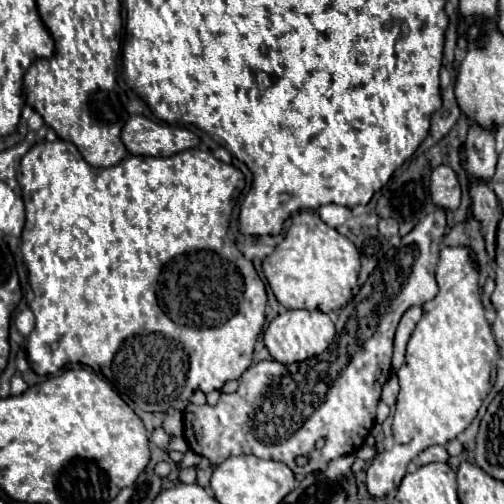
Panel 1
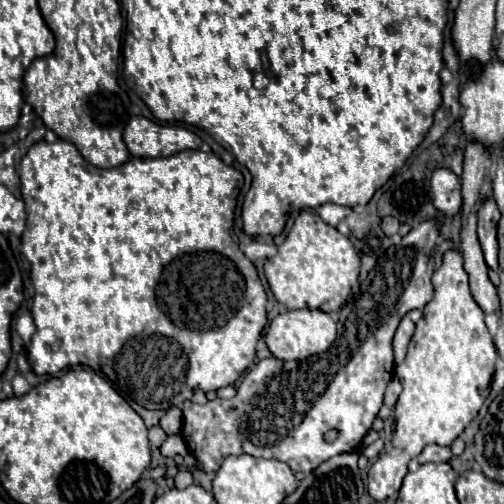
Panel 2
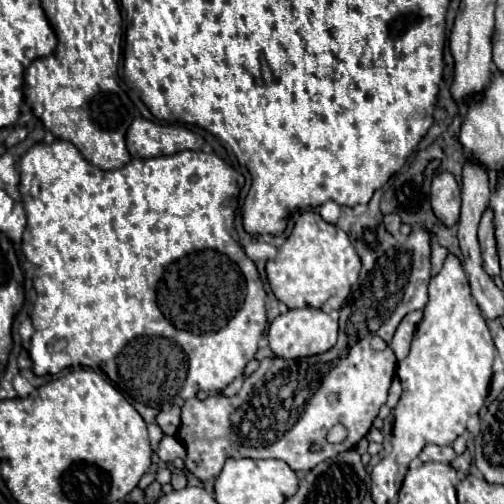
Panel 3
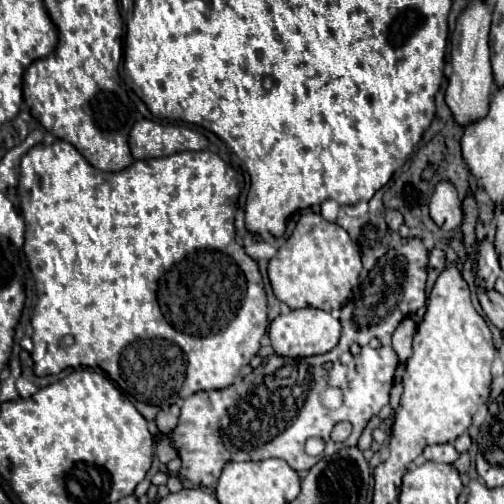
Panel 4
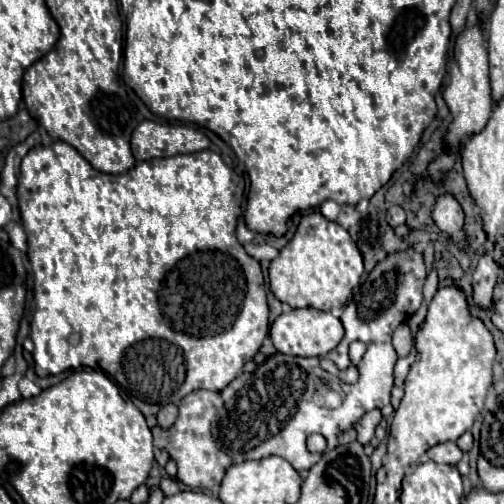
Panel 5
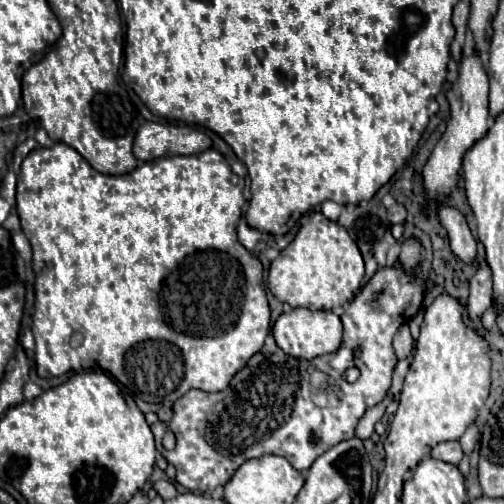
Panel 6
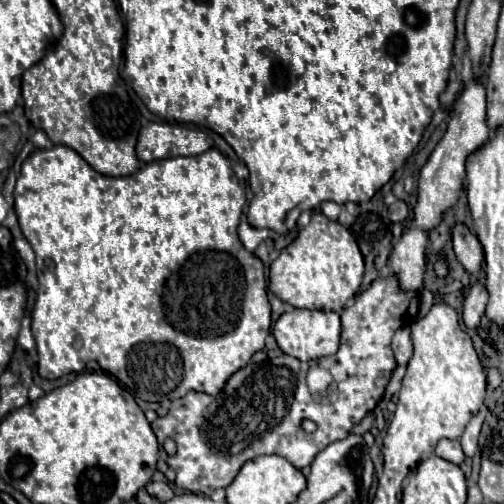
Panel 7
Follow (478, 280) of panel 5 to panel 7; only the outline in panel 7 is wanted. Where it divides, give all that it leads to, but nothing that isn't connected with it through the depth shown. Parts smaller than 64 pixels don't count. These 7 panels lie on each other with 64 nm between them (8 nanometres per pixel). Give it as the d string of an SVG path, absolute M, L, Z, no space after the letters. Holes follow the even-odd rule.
M478 278L472 288L470 294L464 300L464 312L462 312L462 320L466 324L466 328L476 328L480 324L480 318L486 310L488 304L488 290L484 286L484 278Z

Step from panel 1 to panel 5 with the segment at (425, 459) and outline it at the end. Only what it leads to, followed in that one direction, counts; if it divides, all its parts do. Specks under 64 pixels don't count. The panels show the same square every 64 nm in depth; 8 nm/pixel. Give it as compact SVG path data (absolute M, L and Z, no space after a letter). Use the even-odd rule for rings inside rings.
M444 442L428 448L426 456L440 464L456 464L462 458L462 450L456 446L456 442Z

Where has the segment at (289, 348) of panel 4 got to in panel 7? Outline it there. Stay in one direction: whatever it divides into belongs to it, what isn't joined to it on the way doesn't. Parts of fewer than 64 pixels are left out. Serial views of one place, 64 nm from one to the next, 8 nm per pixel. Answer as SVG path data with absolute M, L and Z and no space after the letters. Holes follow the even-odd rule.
M296 308L292 312L284 312L274 328L272 334L282 348L282 352L308 362L308 360L318 360L330 354L336 354L340 346L340 316L336 312L322 312L322 310L306 310L306 308Z

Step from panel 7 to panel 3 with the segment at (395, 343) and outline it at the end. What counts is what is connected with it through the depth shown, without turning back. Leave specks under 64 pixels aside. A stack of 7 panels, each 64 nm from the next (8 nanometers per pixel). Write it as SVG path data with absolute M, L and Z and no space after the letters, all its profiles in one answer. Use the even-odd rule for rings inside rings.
M410 312L400 322L400 326L398 326L398 330L396 330L396 334L394 334L392 342L390 342L390 348L392 348L398 360L404 360L408 356L408 348L410 348L414 328L416 328L418 320L420 320L420 312Z

